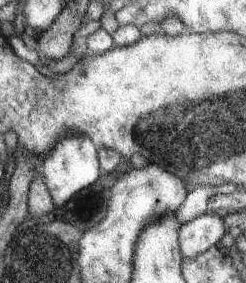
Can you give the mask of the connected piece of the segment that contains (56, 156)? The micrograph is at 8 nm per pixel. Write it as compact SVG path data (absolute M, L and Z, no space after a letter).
M74 134L62 138L47 154L45 163L42 165L42 174L45 177L53 204L56 208L62 207L70 201L75 193L94 183L101 174L100 152L98 147L88 136Z

